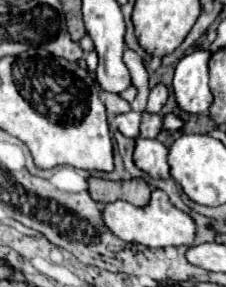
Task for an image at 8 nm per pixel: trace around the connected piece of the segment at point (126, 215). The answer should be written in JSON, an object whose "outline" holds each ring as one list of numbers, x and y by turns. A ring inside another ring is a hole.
{"outline":[[160,189,152,191,152,199,146,207,136,207,132,203,126,201,116,201,110,203,102,209,104,215,104,223,110,227,110,231,114,235,118,235,120,239,128,241,128,243,140,243,146,247,170,247,170,245,192,245,194,237,196,237,196,221,180,211,178,207,174,207,168,199,168,195]]}

